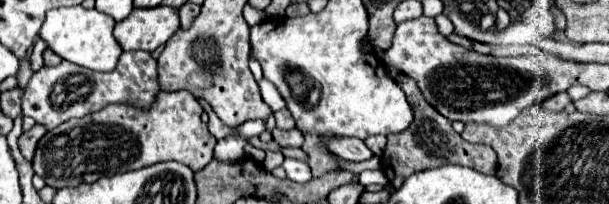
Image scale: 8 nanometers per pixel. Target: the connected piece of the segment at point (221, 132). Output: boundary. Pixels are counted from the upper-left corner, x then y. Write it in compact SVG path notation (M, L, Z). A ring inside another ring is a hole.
M201 98L197 99L205 112L207 112L207 114L209 115L209 121L207 123L208 130L210 130L210 133L216 140L226 138L227 136L234 135L236 133L235 129L227 127L220 121L220 119L214 114L211 107L205 100Z

